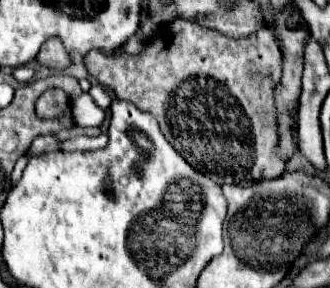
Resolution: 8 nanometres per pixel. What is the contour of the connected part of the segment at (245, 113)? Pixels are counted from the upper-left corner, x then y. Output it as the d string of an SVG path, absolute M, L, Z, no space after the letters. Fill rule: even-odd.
M177 20L171 24L163 24L163 30L159 34L155 34L149 42L147 42L147 50L139 56L103 56L99 50L93 50L85 56L85 68L91 76L95 76L99 80L99 84L111 88L115 92L115 96L119 96L121 100L129 100L133 102L139 110L149 112L157 118L163 136L169 140L169 144L199 172L209 174L209 178L213 178L213 182L217 184L239 184L239 180L243 178L251 178L251 180L259 180L259 178L277 178L285 172L285 160L277 156L277 146L279 146L279 132L277 132L277 106L273 100L273 90L281 80L281 52L277 46L277 40L273 36L273 32L263 26L257 32L253 32L253 36L249 38L227 38L223 36L219 30L213 28L203 28L195 22L189 20Z

